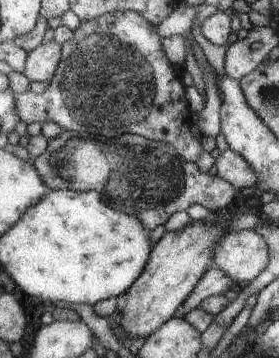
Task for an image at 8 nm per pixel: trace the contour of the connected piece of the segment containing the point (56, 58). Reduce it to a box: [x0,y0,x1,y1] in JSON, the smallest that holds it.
[23,40,61,82]

